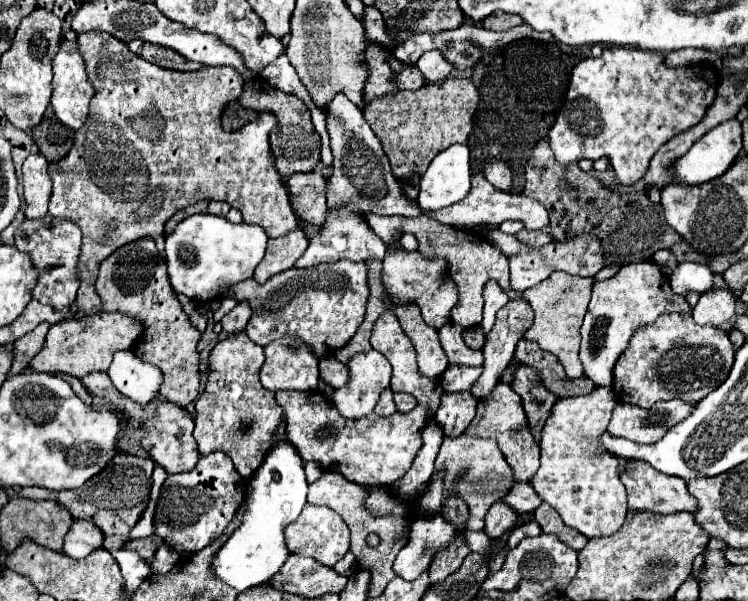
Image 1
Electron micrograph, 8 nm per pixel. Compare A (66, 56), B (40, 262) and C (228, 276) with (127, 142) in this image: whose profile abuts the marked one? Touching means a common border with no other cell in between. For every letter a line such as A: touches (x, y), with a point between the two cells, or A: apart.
A: touches (89, 82)
B: touches (78, 252)
C: touches (259, 226)

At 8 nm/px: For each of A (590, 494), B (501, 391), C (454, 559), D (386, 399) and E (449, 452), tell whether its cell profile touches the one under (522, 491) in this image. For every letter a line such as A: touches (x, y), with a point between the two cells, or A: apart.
A: touches (536, 492)
B: touches (522, 482)
C: apart
D: apart
E: touches (508, 492)

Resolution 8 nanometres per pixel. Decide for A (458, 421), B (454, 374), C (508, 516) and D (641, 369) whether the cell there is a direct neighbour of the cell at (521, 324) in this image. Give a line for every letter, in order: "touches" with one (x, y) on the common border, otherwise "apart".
A: touches (473, 395)
B: touches (477, 379)
C: apart
D: apart

